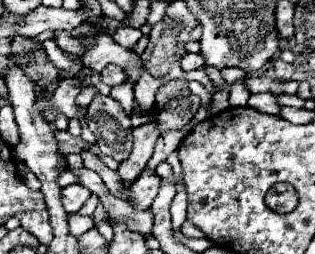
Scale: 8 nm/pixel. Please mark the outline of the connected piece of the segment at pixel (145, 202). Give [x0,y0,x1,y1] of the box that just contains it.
[131,169,161,209]

